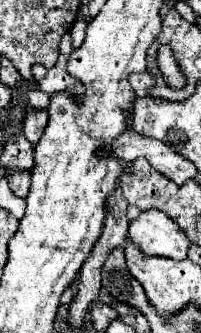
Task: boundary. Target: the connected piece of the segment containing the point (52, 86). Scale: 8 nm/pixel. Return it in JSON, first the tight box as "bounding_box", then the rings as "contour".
{"bounding_box":[34,33,84,97],"contour":[[[66,33],[60,41],[58,63],[50,69],[46,69],[44,65],[34,65],[34,79],[44,93],[54,95],[58,91],[70,91],[70,95],[82,97],[84,87],[76,79],[72,79],[72,75],[66,71],[66,63],[68,63],[70,53],[72,53],[72,37],[70,37],[70,33]]]}

